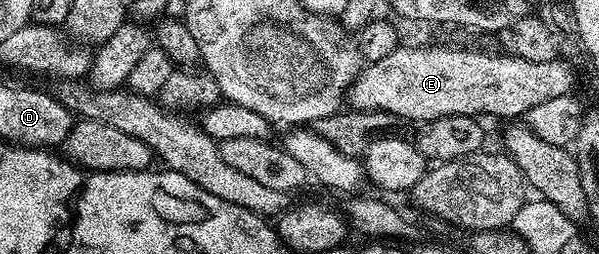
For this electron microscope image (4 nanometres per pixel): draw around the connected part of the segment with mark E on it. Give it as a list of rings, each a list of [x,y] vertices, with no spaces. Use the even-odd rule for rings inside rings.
[[[420,45],[417,49],[399,47],[383,59],[367,64],[356,77],[356,82],[348,90],[346,97],[349,102],[352,100],[350,105],[353,109],[382,111],[394,119],[405,117],[408,121],[427,123],[454,115],[479,118],[480,113],[489,113],[492,117],[520,119],[534,107],[538,107],[538,103],[546,103],[546,99],[558,99],[558,95],[573,92],[572,84],[576,81],[576,73],[564,59],[550,63],[530,63],[530,59],[507,56],[503,57],[500,53],[479,53],[476,49],[447,49],[444,45]]]

